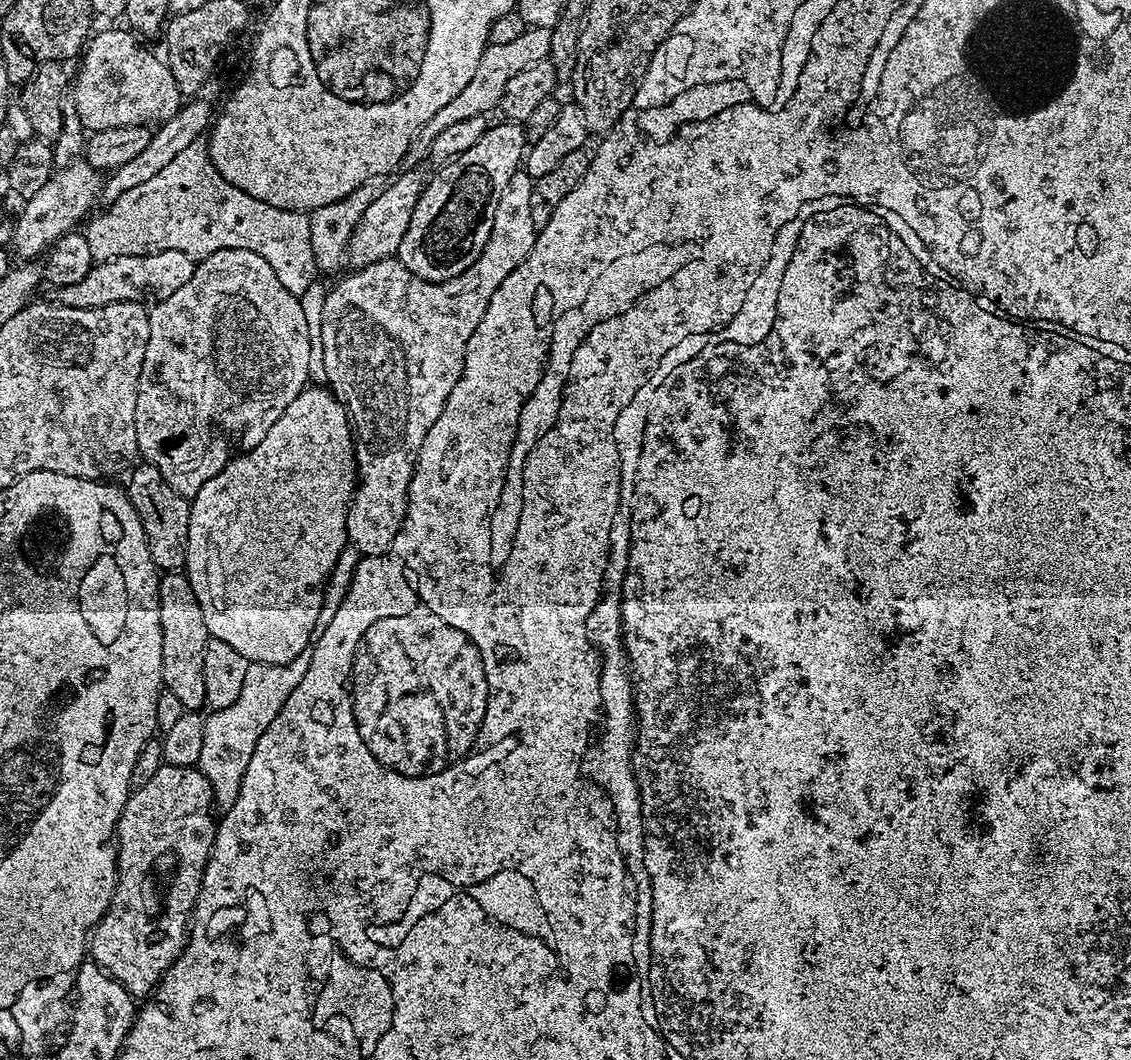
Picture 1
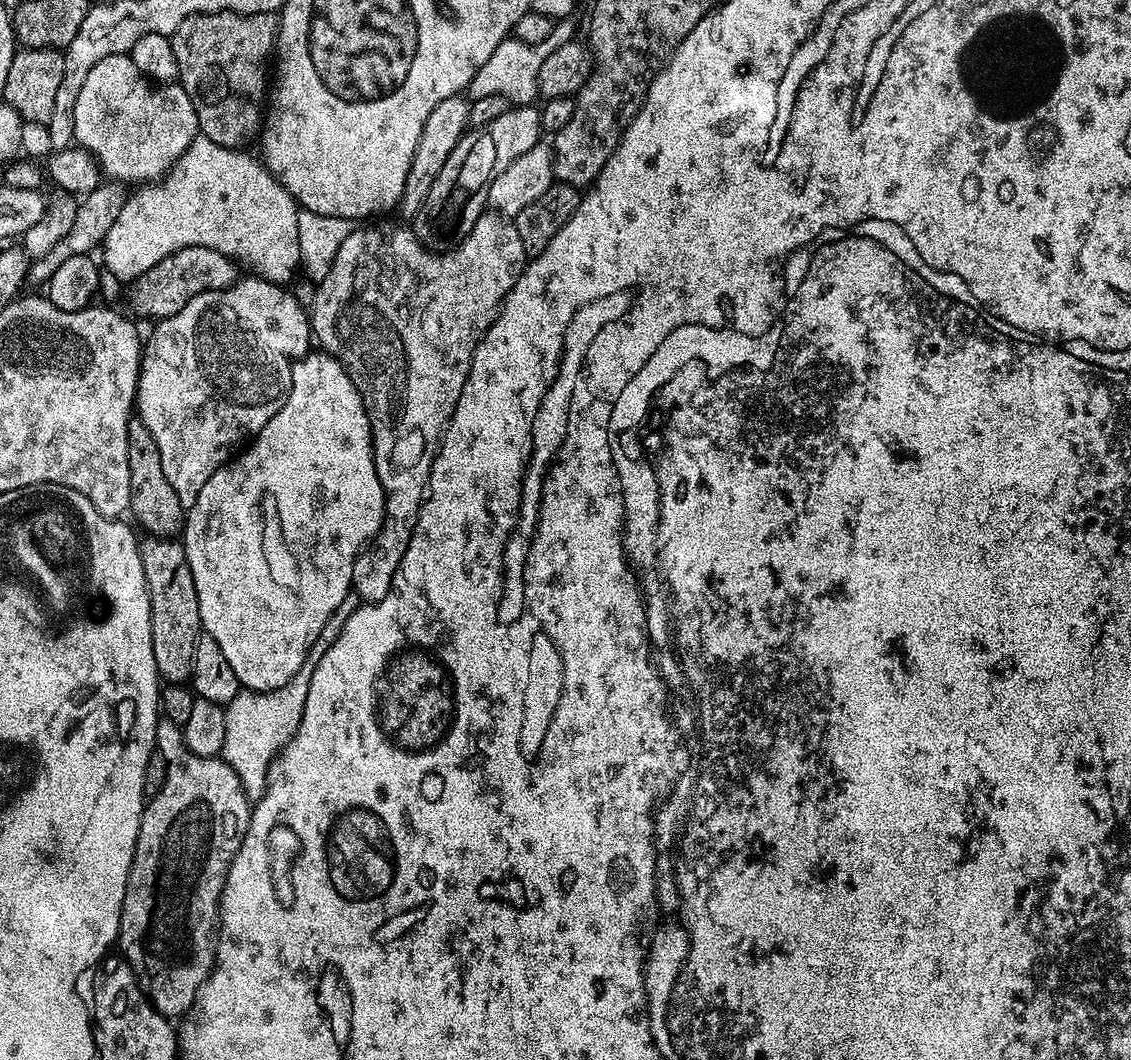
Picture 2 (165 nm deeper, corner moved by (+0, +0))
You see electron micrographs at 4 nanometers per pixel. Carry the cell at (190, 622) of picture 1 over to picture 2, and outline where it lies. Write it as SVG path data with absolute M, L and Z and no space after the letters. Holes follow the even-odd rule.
M144 539L139 541L139 546L142 570L148 587L156 675L169 684L184 684L191 677L194 646L197 638L202 635L194 574L190 574L190 562L179 539Z

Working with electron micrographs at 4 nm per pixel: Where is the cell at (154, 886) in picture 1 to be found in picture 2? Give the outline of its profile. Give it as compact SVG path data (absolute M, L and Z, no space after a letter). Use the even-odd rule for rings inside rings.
M160 718L156 721L156 752L164 759L164 781L156 792L156 797L149 799L144 805L144 813L140 819L138 830L138 842L134 850L134 858L128 875L126 886L126 898L122 902L122 918L120 919L120 935L118 937L118 948L124 951L123 959L126 961L132 973L135 974L140 989L152 1002L152 1007L162 1015L169 1018L183 1017L184 1013L192 1008L200 988L208 980L213 966L216 964L216 937L218 935L218 921L220 918L220 899L226 882L226 874L234 862L234 858L240 849L242 838L248 829L248 818L250 815L250 801L246 798L242 782L238 782L238 776L234 770L223 760L214 756L199 756L194 754L186 746L184 733L181 725Z

